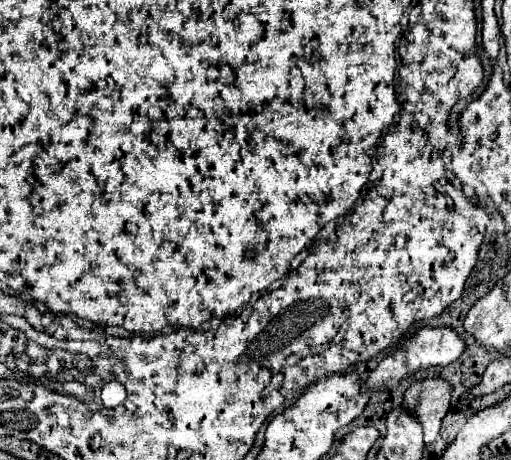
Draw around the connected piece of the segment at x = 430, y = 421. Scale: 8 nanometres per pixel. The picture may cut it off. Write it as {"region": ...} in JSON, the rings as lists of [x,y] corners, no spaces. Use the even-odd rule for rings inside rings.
{"region":[[[425,378],[413,382],[405,392],[403,408],[415,414],[425,430],[425,444],[439,436],[441,422],[449,412],[453,386],[445,378]]]}

